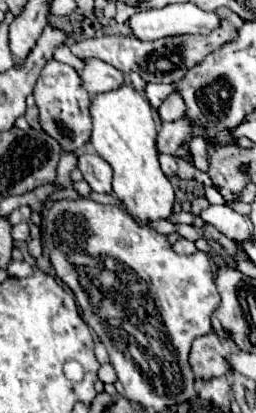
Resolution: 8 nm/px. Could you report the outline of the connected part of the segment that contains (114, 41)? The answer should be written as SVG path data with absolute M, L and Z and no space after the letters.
M221 26L211 30L209 34L183 34L183 36L173 36L173 38L159 38L157 42L137 42L137 38L129 36L101 36L101 38L91 38L91 40L81 40L71 46L71 52L77 58L99 58L113 68L121 70L123 74L137 72L147 84L149 82L161 82L161 84L175 84L179 82L185 72L205 60L211 52L217 48L237 40L237 30L223 30Z

